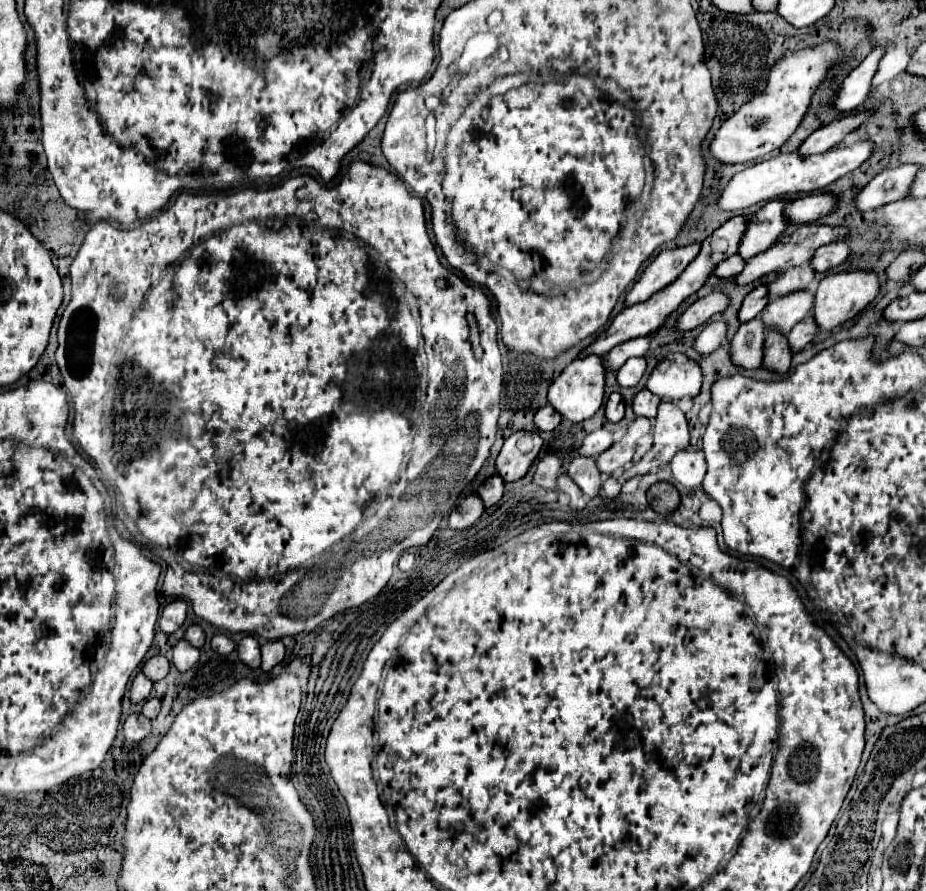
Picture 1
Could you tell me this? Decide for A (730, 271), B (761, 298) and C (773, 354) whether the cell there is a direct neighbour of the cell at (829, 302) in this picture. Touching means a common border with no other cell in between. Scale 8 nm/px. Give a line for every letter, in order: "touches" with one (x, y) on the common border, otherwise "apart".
A: apart
B: apart
C: apart

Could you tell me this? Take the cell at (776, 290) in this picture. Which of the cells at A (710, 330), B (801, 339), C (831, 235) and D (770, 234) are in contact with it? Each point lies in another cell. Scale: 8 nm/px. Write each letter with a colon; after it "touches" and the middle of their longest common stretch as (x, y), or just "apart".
A: apart
B: apart
C: touches (793, 266)
D: apart

